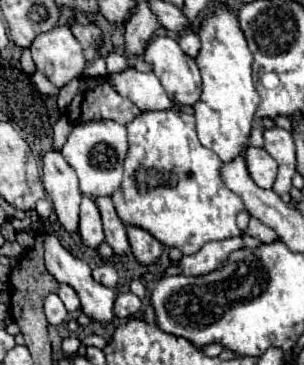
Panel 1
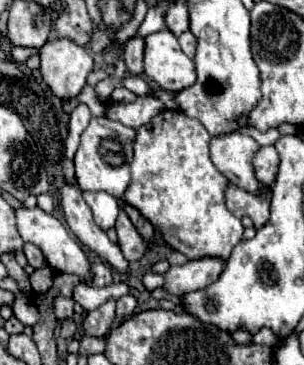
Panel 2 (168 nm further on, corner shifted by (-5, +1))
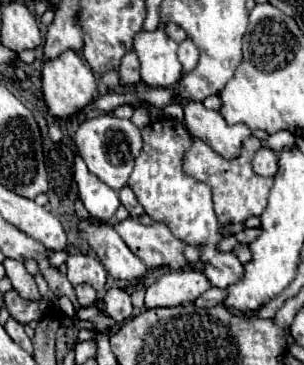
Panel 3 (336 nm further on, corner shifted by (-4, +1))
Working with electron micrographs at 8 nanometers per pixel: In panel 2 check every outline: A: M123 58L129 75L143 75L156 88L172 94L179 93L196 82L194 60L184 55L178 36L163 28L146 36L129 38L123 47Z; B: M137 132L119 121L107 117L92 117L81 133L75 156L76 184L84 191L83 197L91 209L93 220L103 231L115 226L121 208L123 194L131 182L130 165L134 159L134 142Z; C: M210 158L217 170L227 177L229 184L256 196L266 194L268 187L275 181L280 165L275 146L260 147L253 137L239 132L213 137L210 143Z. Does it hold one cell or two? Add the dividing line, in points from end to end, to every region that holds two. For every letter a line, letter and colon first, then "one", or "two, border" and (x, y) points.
A: two, border (144, 36), (143, 55), (143, 74)
B: two, border (84, 192), (102, 190), (113, 194), (120, 201)
C: two, border (260, 148), (252, 156), (252, 167), (254, 175), (267, 187)

